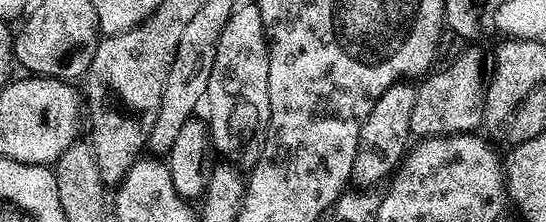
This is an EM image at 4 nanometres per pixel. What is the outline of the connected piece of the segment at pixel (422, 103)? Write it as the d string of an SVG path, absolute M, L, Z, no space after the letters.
M467 47L459 58L444 64L441 68L444 69L436 68L434 72L418 82L417 103L413 103L411 120L411 131L416 138L426 139L446 137L452 133L469 133L482 126L485 92L482 51L479 47Z

